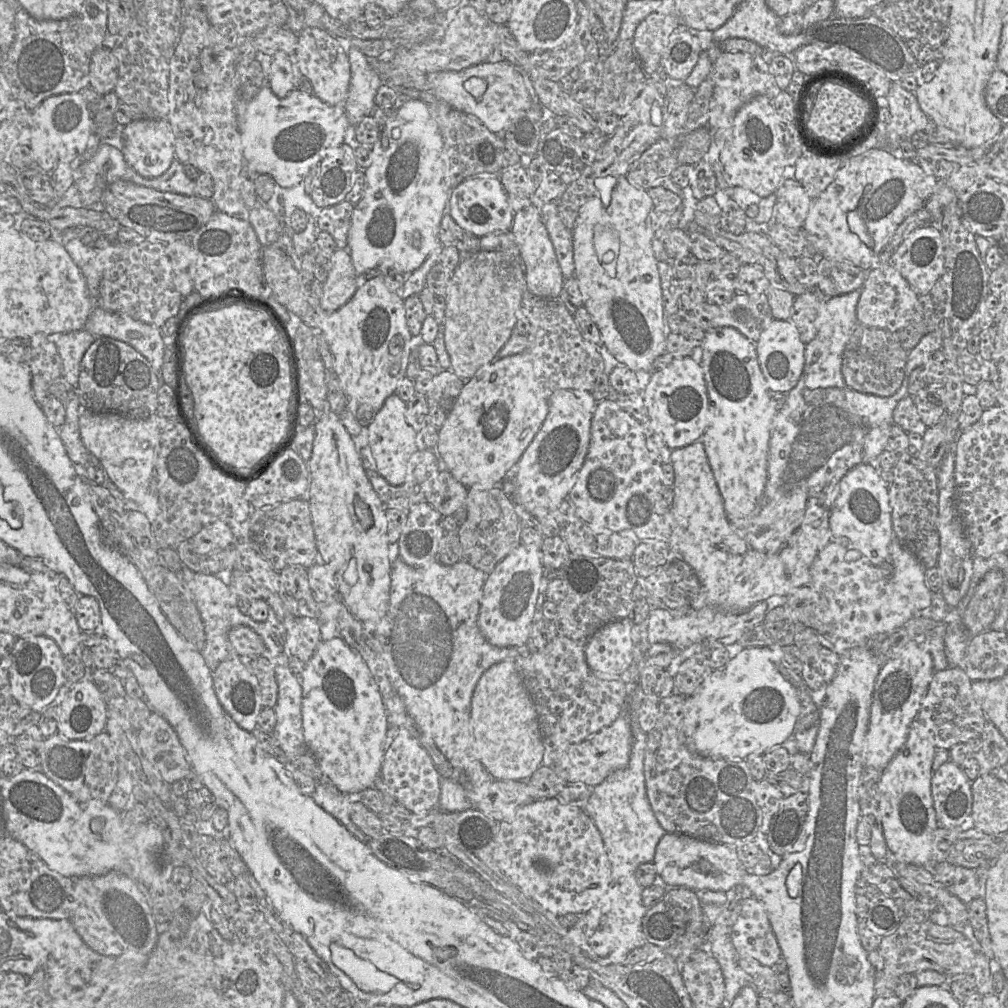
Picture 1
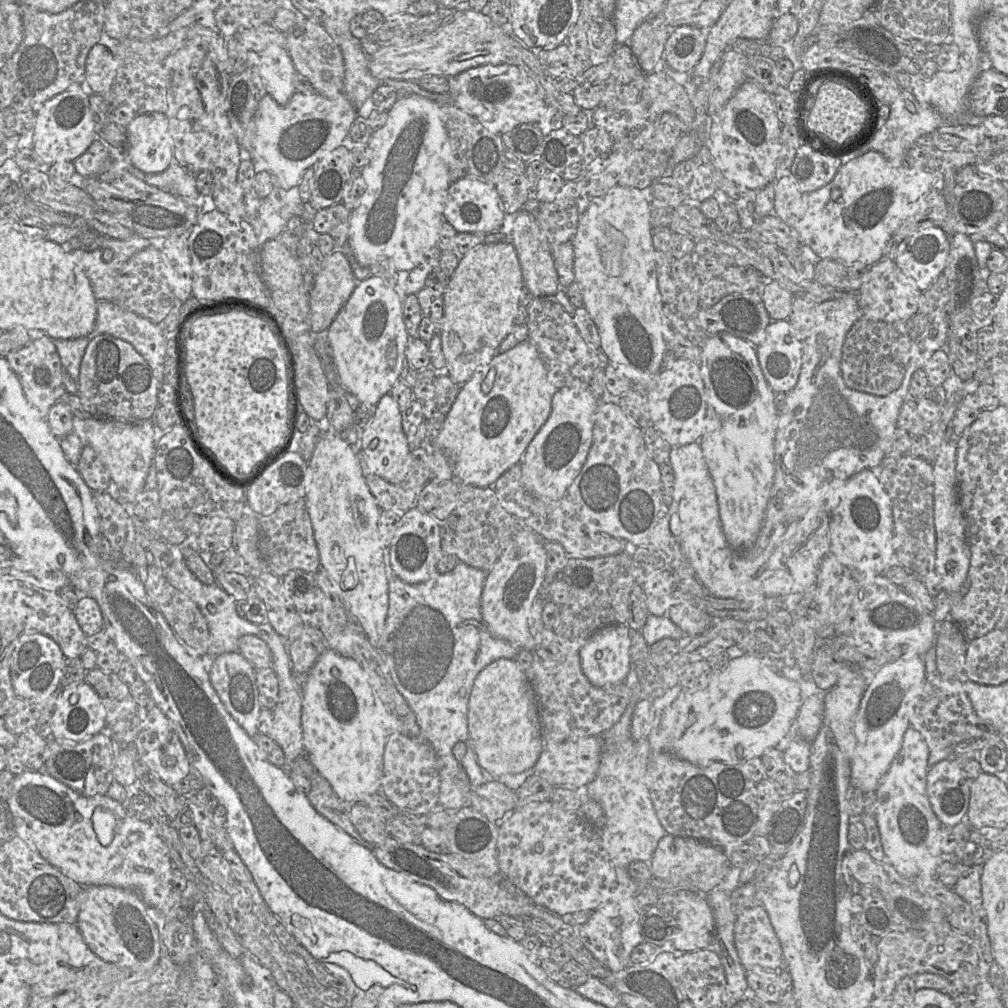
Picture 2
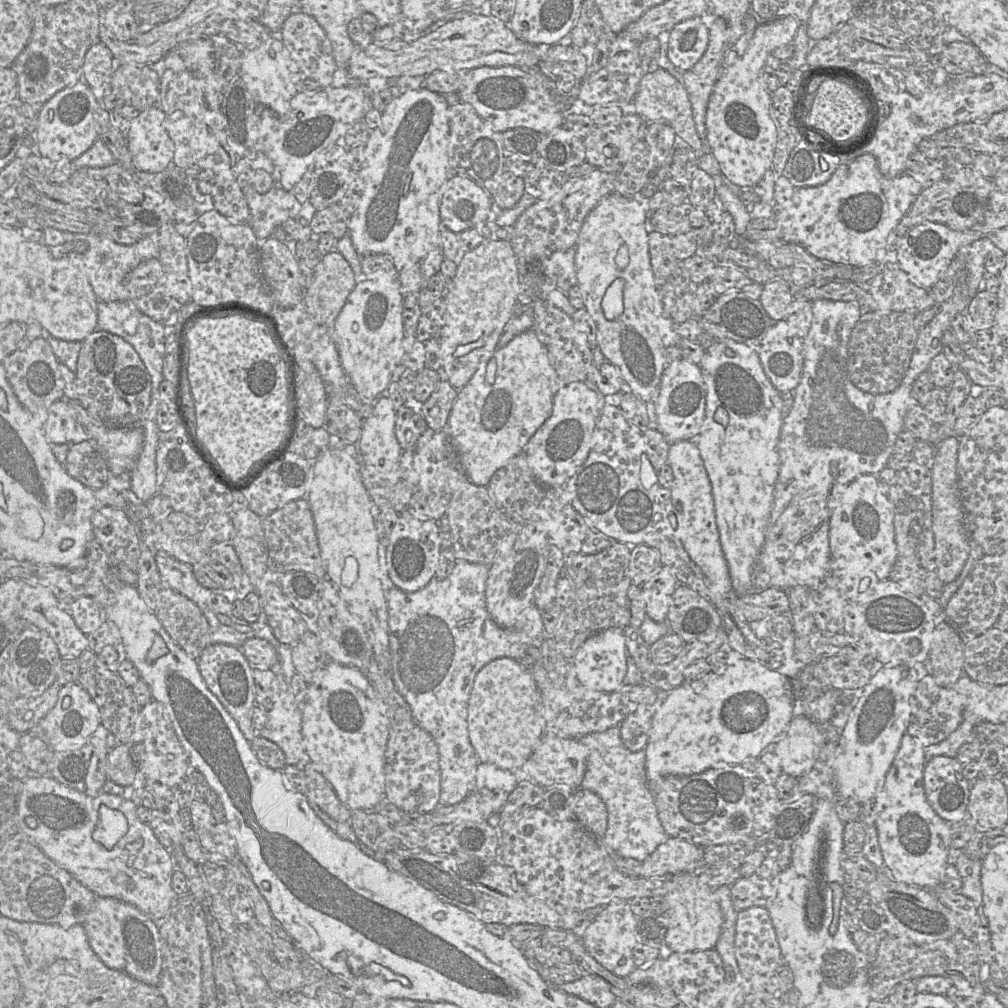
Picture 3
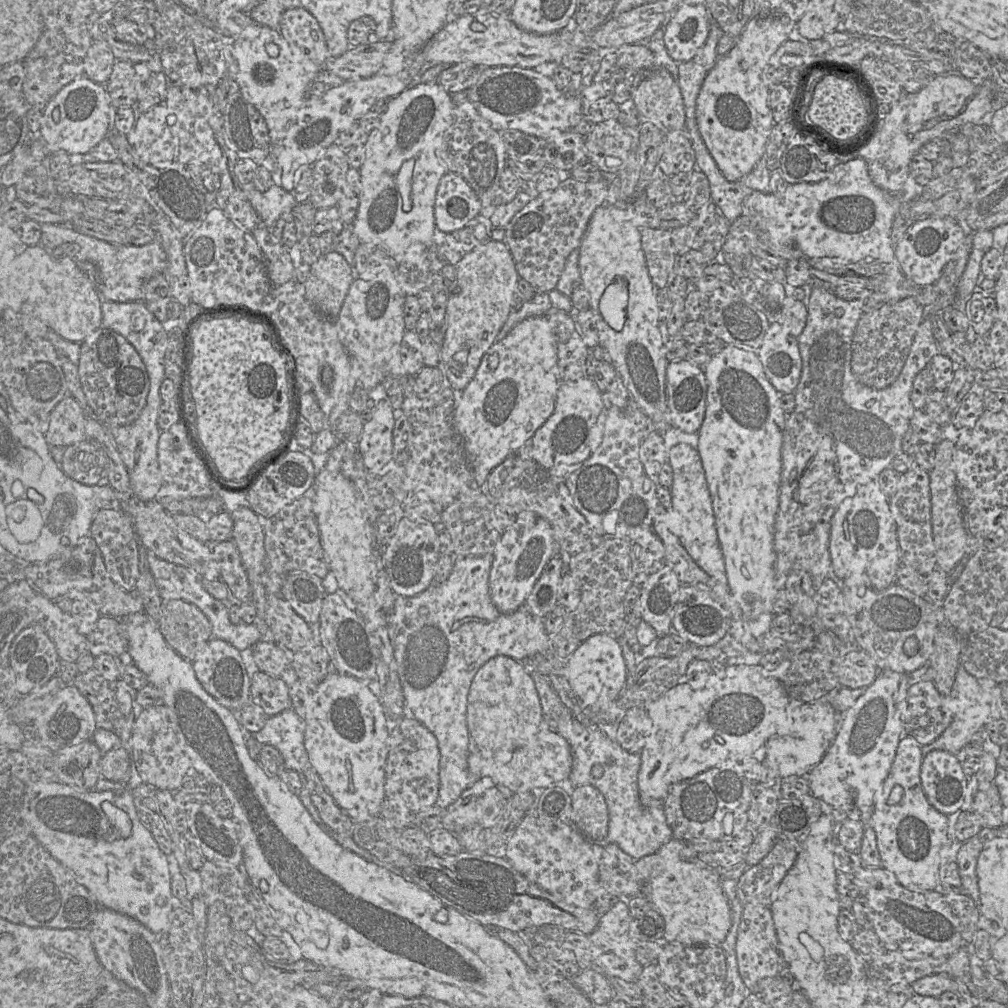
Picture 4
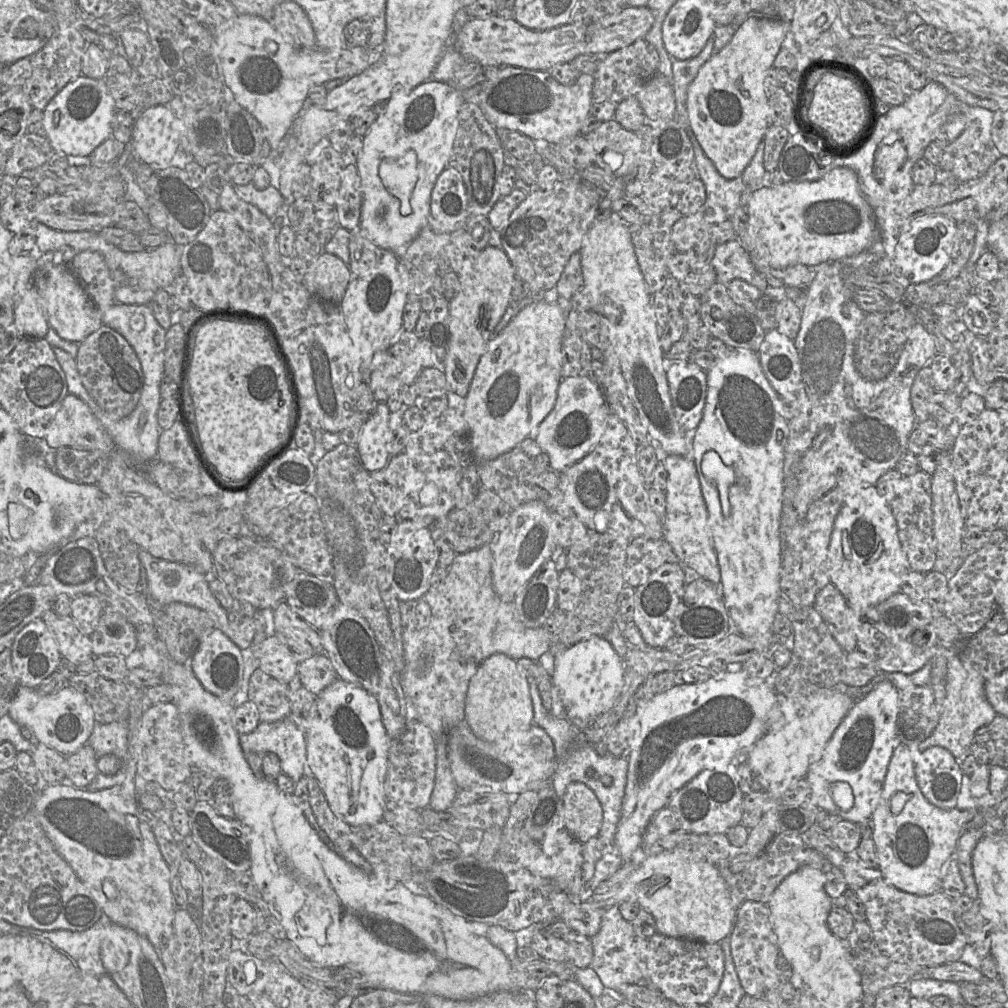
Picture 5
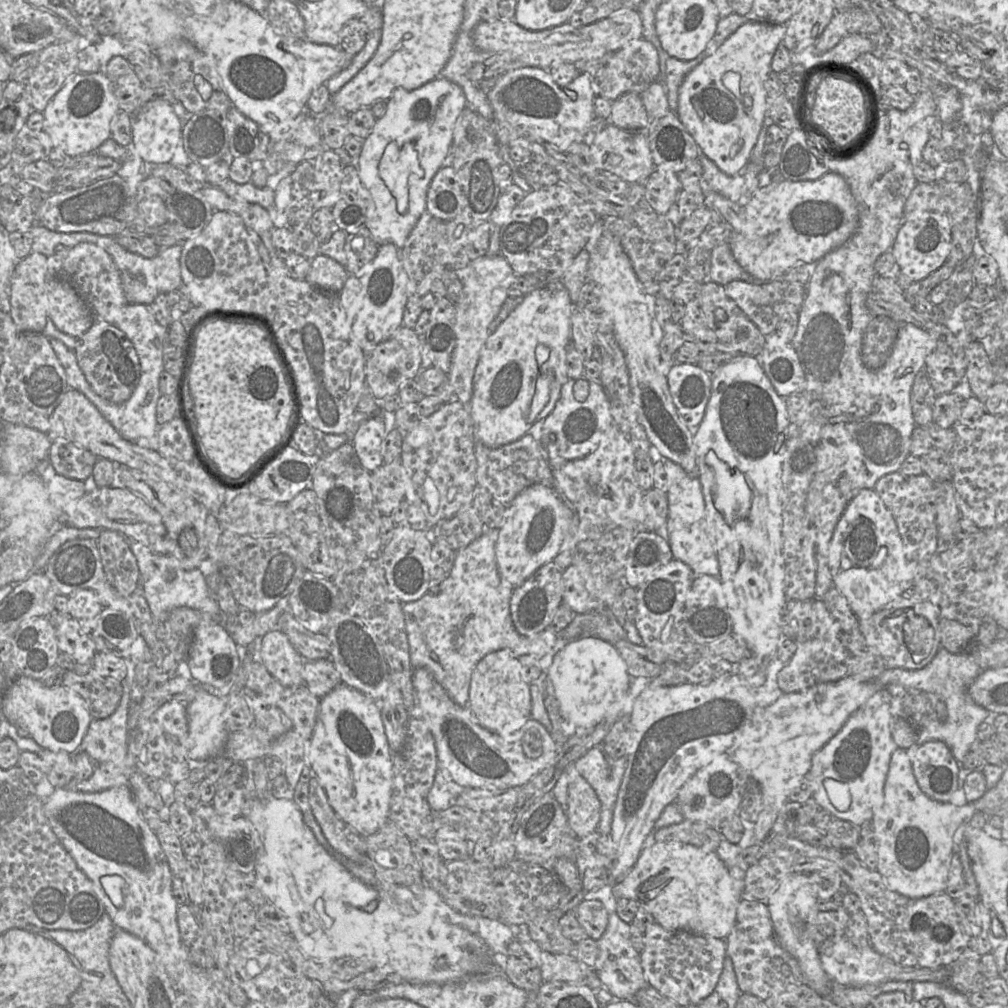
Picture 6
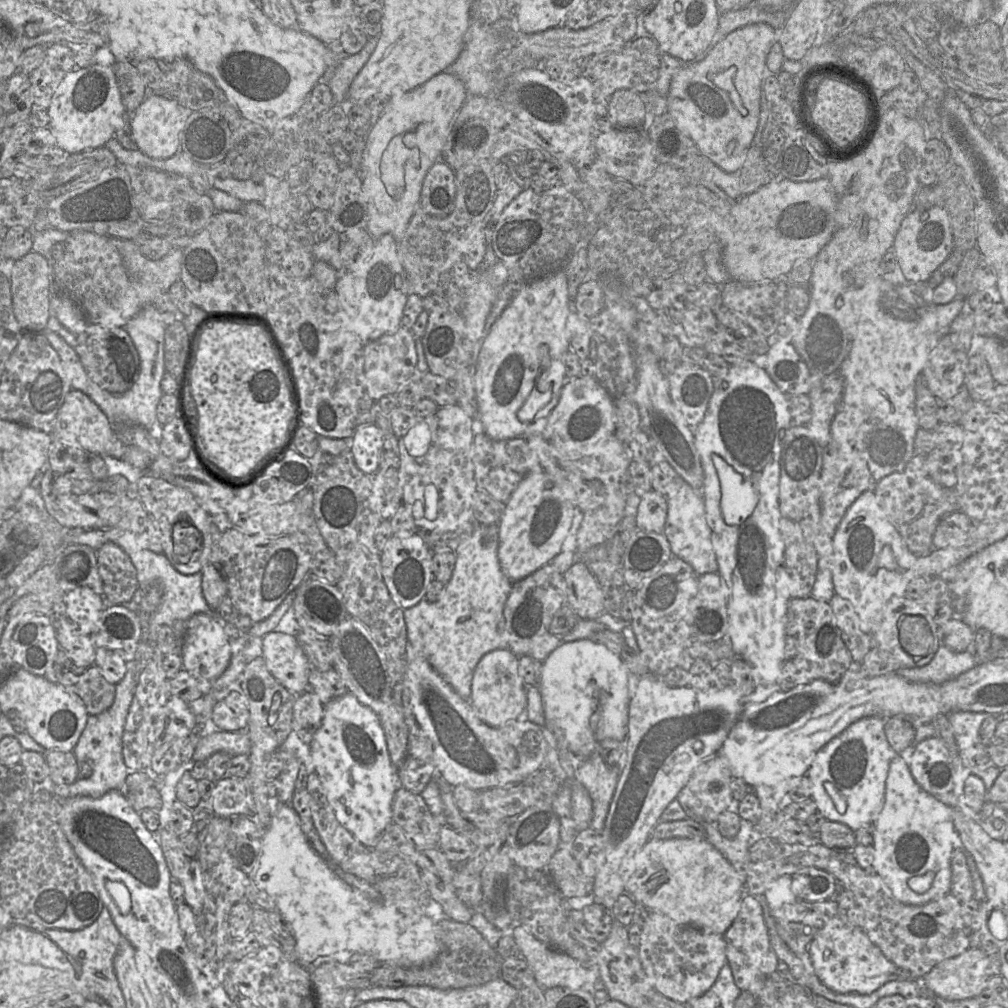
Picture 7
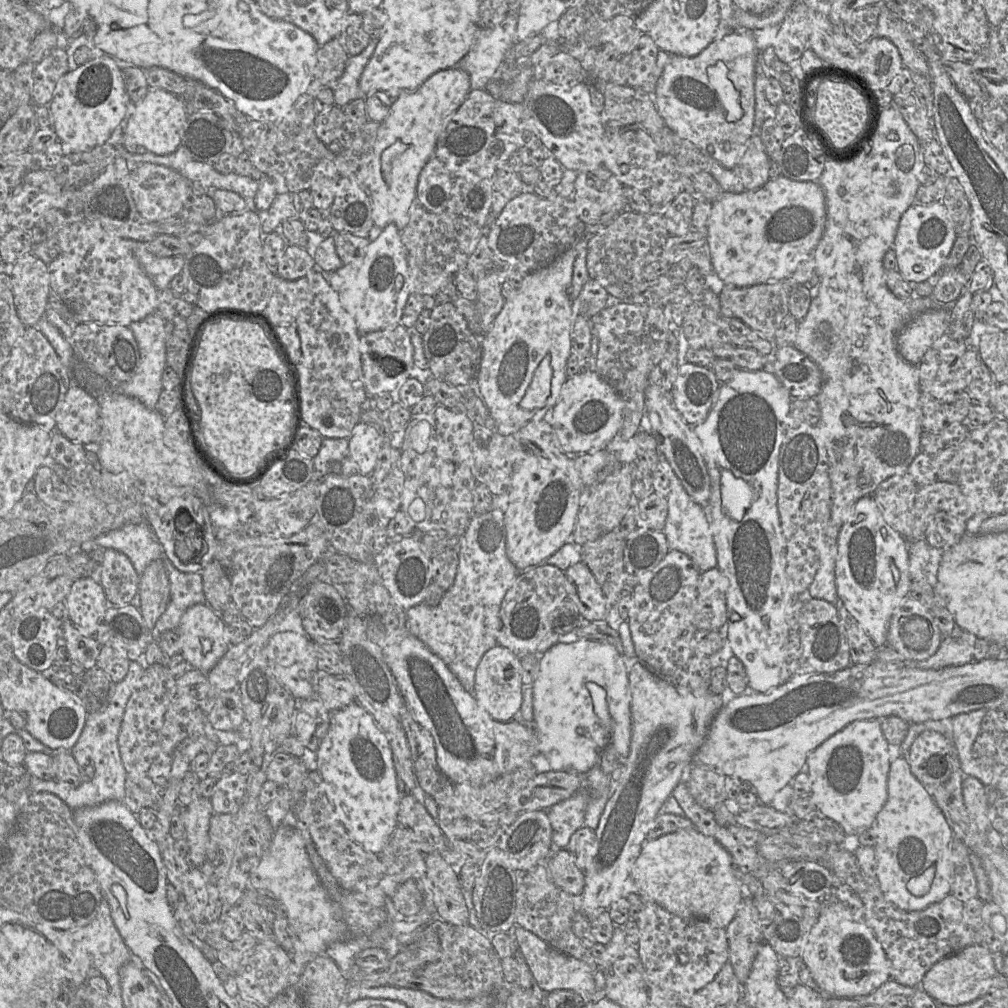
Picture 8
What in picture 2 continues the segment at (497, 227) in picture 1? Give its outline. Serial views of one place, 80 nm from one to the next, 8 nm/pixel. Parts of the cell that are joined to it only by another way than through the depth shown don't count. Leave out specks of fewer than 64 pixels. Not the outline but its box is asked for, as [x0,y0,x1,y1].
[444,178,504,234]

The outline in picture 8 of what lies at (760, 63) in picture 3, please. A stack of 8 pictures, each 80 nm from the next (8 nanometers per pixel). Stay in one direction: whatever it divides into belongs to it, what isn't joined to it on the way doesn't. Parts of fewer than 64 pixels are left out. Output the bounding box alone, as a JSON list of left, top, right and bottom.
[653,30,758,170]

